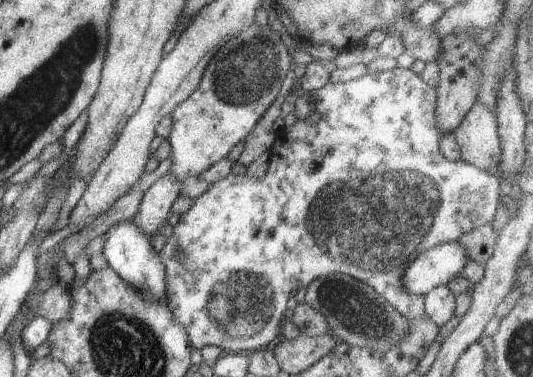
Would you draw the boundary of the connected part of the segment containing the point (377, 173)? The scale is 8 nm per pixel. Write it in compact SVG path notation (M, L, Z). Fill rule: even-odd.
M397 66L385 72L381 71L374 74L366 74L362 78L347 81L345 83L326 83L321 89L315 91L304 92L299 90L299 97L295 101L295 111L293 113L297 119L290 128L285 128L286 136L285 138L282 136L282 140L280 140L282 144L274 144L274 146L270 146L270 148L268 148L268 151L272 157L269 160L269 169L265 176L261 179L252 179L246 175L234 175L234 173L230 173L228 176L226 176L226 178L212 183L209 186L209 189L195 200L195 203L190 207L190 210L186 211L186 214L183 214L179 218L178 224L173 228L173 234L168 238L162 251L159 252L160 258L164 263L165 281L167 282L167 307L174 315L174 318L186 329L191 346L202 349L204 346L211 344L212 346L218 346L218 348L221 348L223 353L250 353L257 351L258 349L266 349L266 346L268 346L270 342L274 342L274 340L276 340L276 338L282 334L282 324L284 319L289 315L286 302L288 302L290 294L292 294L292 290L302 291L313 280L316 280L316 278L334 273L348 275L349 277L359 280L360 284L366 283L368 286L371 286L380 296L383 296L395 308L396 311L402 314L402 316L405 316L407 319L417 319L426 316L423 295L412 294L403 287L402 277L404 271L411 265L411 263L414 262L414 259L419 254L426 252L429 248L444 243L456 242L463 234L470 232L473 228L478 228L479 226L484 226L485 224L492 224L494 216L496 216L496 212L498 212L501 185L496 170L485 170L462 160L450 161L442 155L438 149L438 144L442 134L444 133L442 133L437 127L437 115L435 114L437 98L437 91L426 84L420 74L414 73L410 68L403 69L402 67ZM312 112L318 112L318 114L320 114L318 124L309 124L306 122L306 120L304 120L304 118L308 118Z

